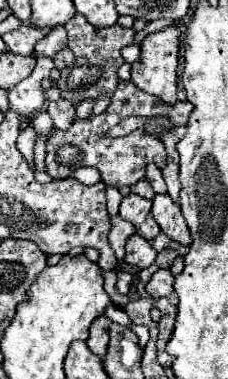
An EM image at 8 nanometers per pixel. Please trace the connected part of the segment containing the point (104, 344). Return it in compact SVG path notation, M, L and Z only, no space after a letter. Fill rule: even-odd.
M100 316L92 326L90 326L90 338L88 338L88 348L104 358L106 356L106 348L108 348L108 328L110 328L110 320L106 316Z

